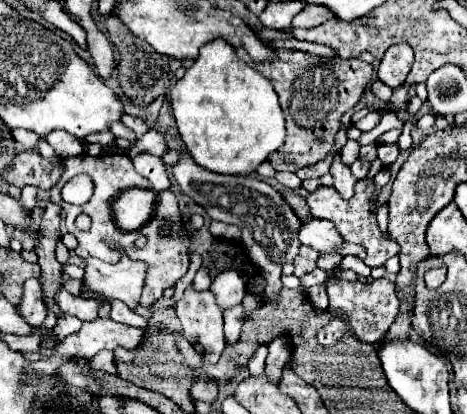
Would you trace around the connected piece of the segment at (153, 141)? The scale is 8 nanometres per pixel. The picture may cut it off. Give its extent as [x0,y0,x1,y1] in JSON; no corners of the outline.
[128,130,168,158]

